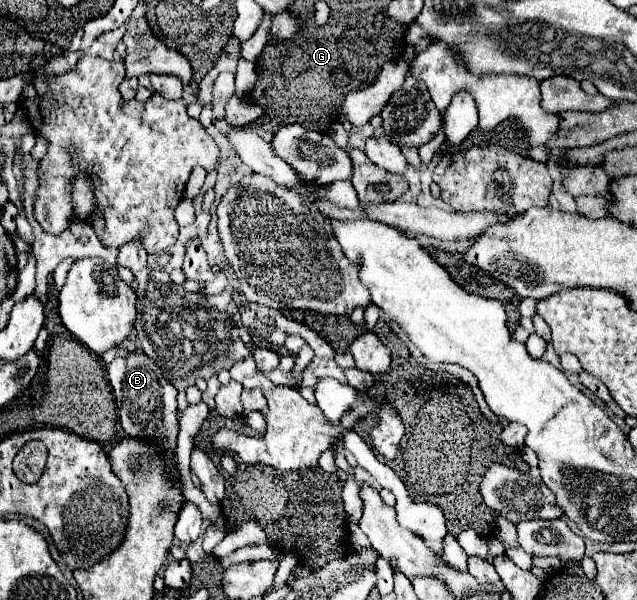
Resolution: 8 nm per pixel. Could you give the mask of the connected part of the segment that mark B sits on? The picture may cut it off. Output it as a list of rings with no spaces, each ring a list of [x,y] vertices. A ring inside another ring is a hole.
[[[135,350],[127,358],[117,356],[107,366],[107,378],[109,378],[109,384],[111,384],[113,394],[115,394],[119,420],[121,420],[125,434],[147,436],[147,440],[161,442],[163,450],[171,458],[171,454],[175,452],[175,438],[179,432],[175,386],[163,378],[163,374],[155,366],[155,362],[143,350]],[[155,434],[159,434],[159,438],[155,438]]]

